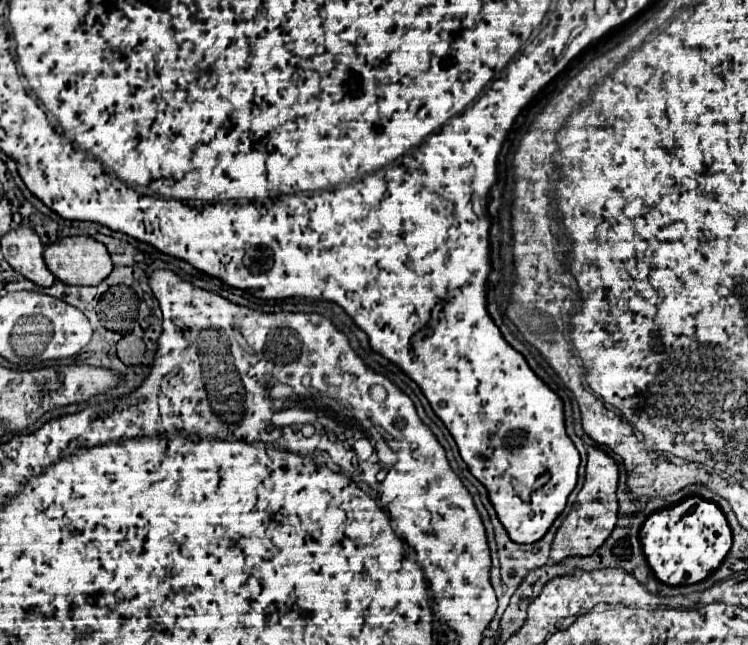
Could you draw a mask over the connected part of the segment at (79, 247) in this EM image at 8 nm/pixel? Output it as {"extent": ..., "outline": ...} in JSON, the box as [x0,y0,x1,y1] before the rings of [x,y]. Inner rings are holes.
{"extent":[44,237,114,287],"outline":[[[66,237],[66,239],[60,239],[58,243],[52,243],[52,245],[46,247],[44,261],[46,261],[48,269],[54,273],[56,279],[60,279],[66,285],[82,285],[82,287],[102,283],[114,269],[108,249],[92,237]]]}

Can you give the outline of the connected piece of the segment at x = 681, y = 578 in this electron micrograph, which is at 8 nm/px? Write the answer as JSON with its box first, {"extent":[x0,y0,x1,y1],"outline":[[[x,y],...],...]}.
{"extent":[640,495,732,585],"outline":[[[690,495],[672,507],[654,511],[642,525],[640,541],[646,561],[660,581],[668,585],[692,585],[718,569],[732,547],[732,533],[716,503]]]}

